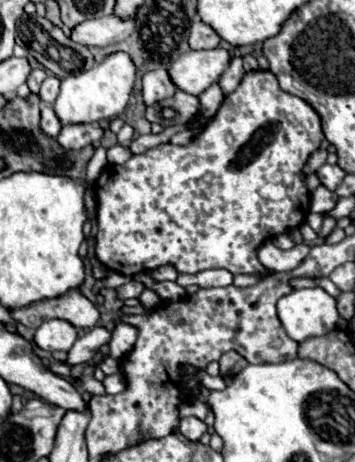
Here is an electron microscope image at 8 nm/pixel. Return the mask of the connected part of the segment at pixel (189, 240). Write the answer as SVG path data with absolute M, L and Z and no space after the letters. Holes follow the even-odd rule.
M254 70L254 72L246 72L240 86L230 92L220 110L216 112L216 116L202 128L202 132L198 136L192 138L190 144L184 146L174 146L174 144L160 144L156 148L150 148L144 154L132 156L126 164L122 166L108 166L100 178L96 180L96 202L98 202L98 212L96 212L96 220L98 220L98 234L96 234L96 258L110 270L124 274L124 276L136 276L140 272L148 272L148 270L156 270L160 266L174 266L176 272L186 272L186 274L196 274L200 270L208 270L208 268L224 268L228 272L236 274L258 274L258 276L268 276L268 270L260 264L258 260L258 248L270 240L276 238L280 234L290 234L292 230L296 230L298 226L302 226L306 222L306 216L310 214L310 192L306 188L306 178L304 178L304 164L308 162L310 154L314 150L320 148L320 144L324 142L324 132L320 126L320 116L314 112L314 108L304 102L298 96L292 96L288 92L284 92L278 86L276 76L270 70ZM266 184L282 184L286 190L286 196L280 202L272 202L268 198L262 196L262 186Z

